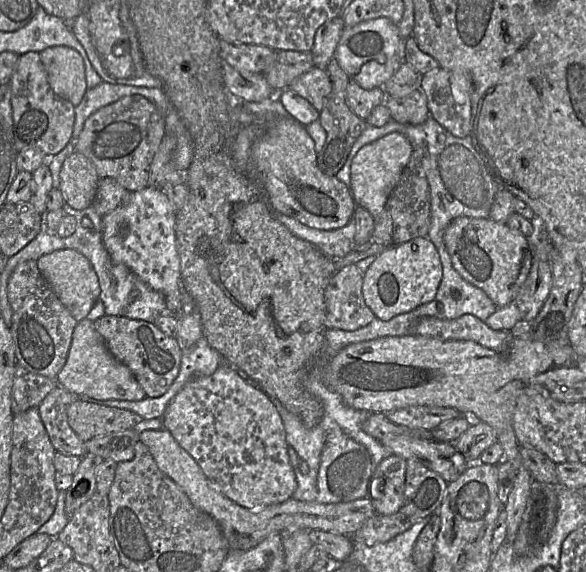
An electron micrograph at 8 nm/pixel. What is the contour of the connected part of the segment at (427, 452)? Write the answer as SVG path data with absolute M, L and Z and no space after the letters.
M408 436L388 437L380 440L392 454L419 461L428 469L439 474L447 484L455 481L468 467L480 464L479 460L467 461L452 443L433 439L411 438Z

